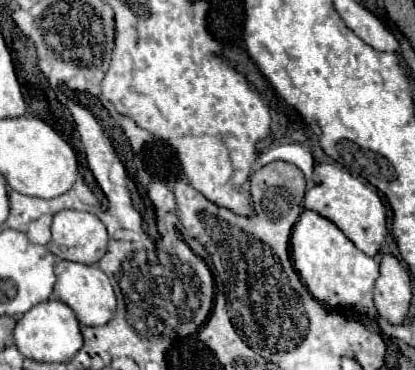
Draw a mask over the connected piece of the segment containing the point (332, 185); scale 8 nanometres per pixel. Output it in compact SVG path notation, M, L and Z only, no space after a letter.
M323 163L315 167L313 173L313 187L307 189L303 199L303 209L313 209L319 215L333 221L365 255L375 257L379 249L385 243L387 237L387 207L377 195L375 189L371 189L361 179L353 177L347 169Z

